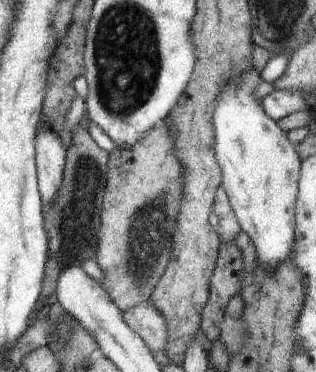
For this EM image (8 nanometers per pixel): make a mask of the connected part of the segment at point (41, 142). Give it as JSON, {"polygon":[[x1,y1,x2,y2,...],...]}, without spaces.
{"polygon":[[53,129,38,130,35,136,35,158,38,187,44,206,55,202,61,188,66,150]]}

